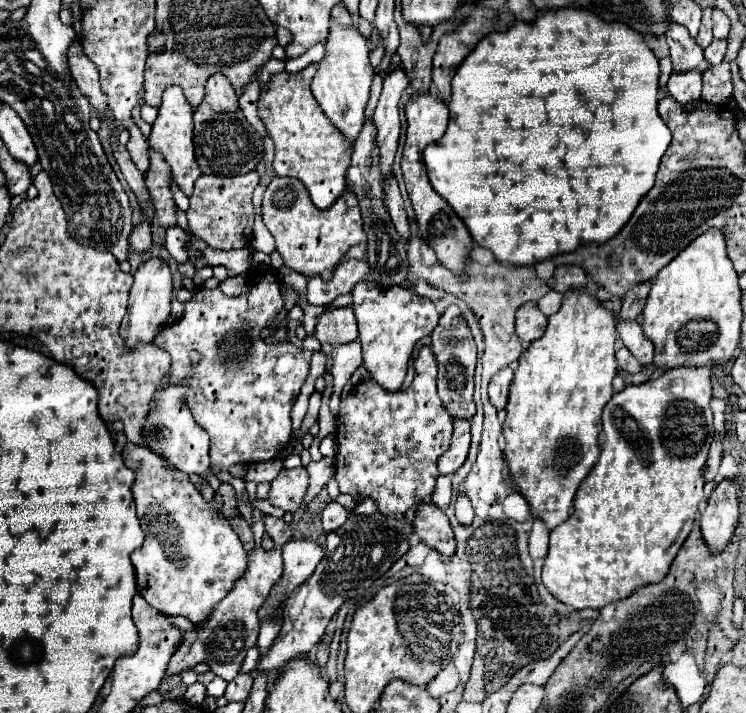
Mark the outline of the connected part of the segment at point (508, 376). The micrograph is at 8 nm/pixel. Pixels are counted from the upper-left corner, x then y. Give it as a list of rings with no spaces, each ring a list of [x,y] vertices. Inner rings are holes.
[[[507,366],[507,368],[501,368],[493,376],[493,380],[489,382],[489,400],[497,410],[505,408],[505,404],[507,404],[507,394],[509,394],[511,380],[513,380],[513,370]]]

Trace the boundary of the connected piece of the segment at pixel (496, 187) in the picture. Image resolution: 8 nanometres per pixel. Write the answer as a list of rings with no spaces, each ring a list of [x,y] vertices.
[[[577,8],[543,10],[537,12],[533,22],[515,22],[505,32],[491,32],[459,64],[451,82],[453,94],[449,102],[447,132],[443,134],[441,140],[427,146],[423,152],[431,186],[461,216],[473,240],[479,246],[489,248],[499,262],[533,266],[541,260],[547,260],[549,256],[573,252],[587,242],[603,244],[625,226],[625,220],[629,220],[633,208],[637,208],[645,192],[653,188],[657,166],[671,142],[671,132],[657,114],[657,90],[659,90],[657,80],[659,80],[659,62],[653,50],[643,42],[643,38],[629,26],[617,22],[605,22],[593,12]]]

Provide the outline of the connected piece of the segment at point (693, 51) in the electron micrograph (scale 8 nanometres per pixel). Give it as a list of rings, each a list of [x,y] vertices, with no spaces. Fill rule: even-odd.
[[[671,20],[669,28],[665,32],[665,40],[669,46],[669,56],[671,56],[671,64],[673,64],[675,72],[685,72],[685,70],[705,72],[707,68],[711,68],[703,50],[689,36],[685,26]]]

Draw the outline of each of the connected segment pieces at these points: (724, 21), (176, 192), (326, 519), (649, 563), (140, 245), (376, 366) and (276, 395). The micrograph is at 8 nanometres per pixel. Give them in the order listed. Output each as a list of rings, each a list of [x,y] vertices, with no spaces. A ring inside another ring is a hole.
[[[713,8],[713,36],[715,38],[727,38],[729,36],[729,18],[723,10]]]
[[[173,180],[171,182],[171,191],[177,207],[186,212],[189,208],[189,198],[180,190]]]
[[[329,502],[329,504],[323,508],[323,512],[321,512],[321,524],[323,524],[323,530],[325,530],[325,532],[337,530],[337,528],[347,520],[347,516],[349,516],[349,512],[347,512],[341,504]]]
[[[671,368],[667,372],[663,372],[661,376],[647,380],[639,386],[629,384],[625,390],[617,392],[603,408],[603,440],[601,440],[601,456],[597,460],[597,464],[593,466],[593,470],[589,472],[589,476],[583,480],[581,488],[577,490],[575,496],[575,506],[573,506],[573,514],[571,518],[557,526],[551,532],[551,542],[549,542],[549,554],[545,558],[545,566],[543,566],[543,584],[545,588],[563,604],[575,608],[575,610],[585,610],[585,608],[593,608],[599,610],[609,602],[615,600],[625,600],[627,596],[631,596],[637,588],[645,586],[645,584],[655,584],[661,582],[663,576],[669,572],[669,566],[673,562],[673,558],[677,556],[683,540],[689,536],[693,522],[695,522],[695,514],[697,514],[697,506],[703,500],[703,478],[701,478],[701,468],[705,464],[707,458],[707,450],[709,444],[715,436],[713,430],[713,412],[709,408],[711,402],[711,368]]]
[[[149,220],[143,222],[141,226],[133,228],[131,232],[131,250],[135,252],[145,252],[151,246],[151,228],[149,228]]]
[[[361,282],[351,294],[351,308],[359,324],[359,342],[363,346],[363,366],[385,390],[397,392],[405,380],[413,346],[433,332],[439,322],[439,312],[429,298],[415,294],[405,286],[381,288],[375,282]]]
[[[253,272],[251,286],[247,294],[241,296],[225,296],[221,290],[195,290],[193,298],[185,302],[183,316],[165,328],[161,336],[153,342],[171,354],[173,376],[165,380],[161,386],[167,384],[185,384],[189,386],[189,396],[185,402],[195,418],[195,422],[209,434],[211,438],[211,468],[213,470],[229,470],[235,464],[253,464],[265,462],[275,458],[291,440],[291,408],[299,396],[299,390],[309,374],[311,352],[291,344],[289,340],[283,342],[265,342],[261,336],[263,330],[277,322],[283,310],[283,294],[281,294],[281,280],[275,272]],[[191,352],[201,354],[201,362],[195,370],[191,370]]]

